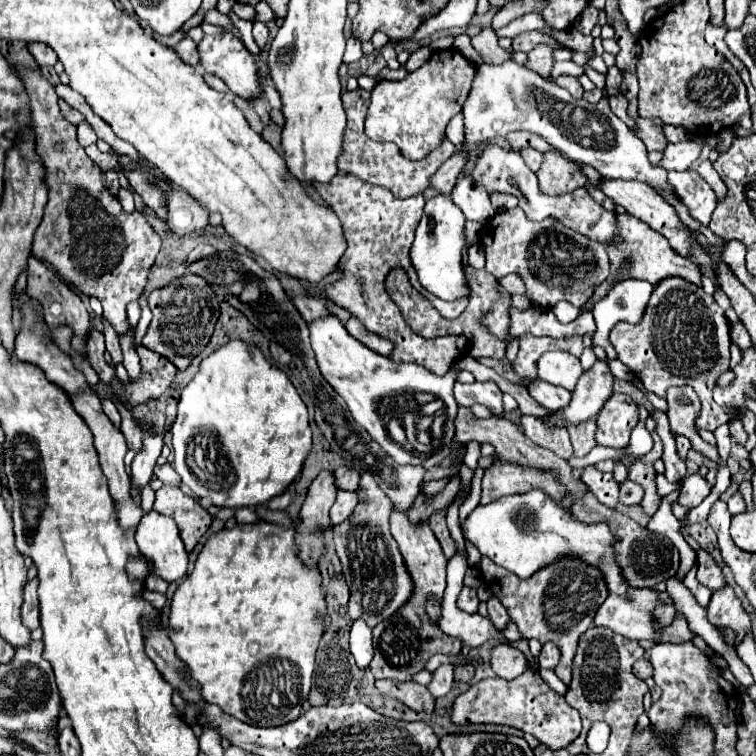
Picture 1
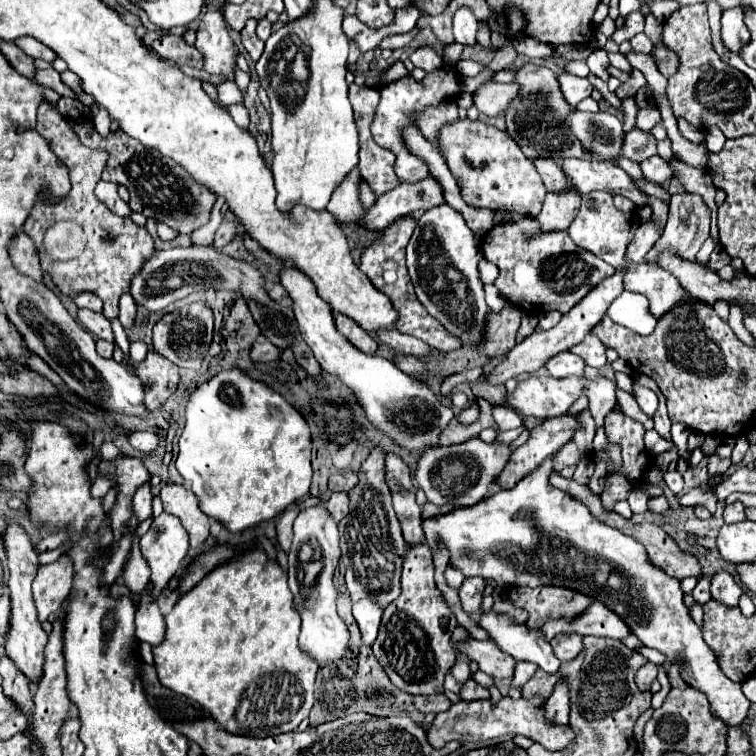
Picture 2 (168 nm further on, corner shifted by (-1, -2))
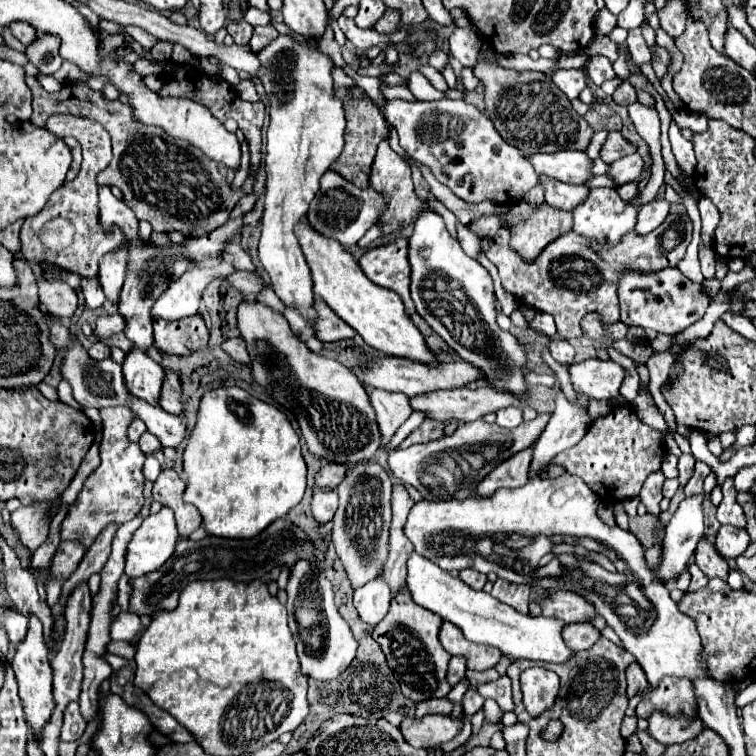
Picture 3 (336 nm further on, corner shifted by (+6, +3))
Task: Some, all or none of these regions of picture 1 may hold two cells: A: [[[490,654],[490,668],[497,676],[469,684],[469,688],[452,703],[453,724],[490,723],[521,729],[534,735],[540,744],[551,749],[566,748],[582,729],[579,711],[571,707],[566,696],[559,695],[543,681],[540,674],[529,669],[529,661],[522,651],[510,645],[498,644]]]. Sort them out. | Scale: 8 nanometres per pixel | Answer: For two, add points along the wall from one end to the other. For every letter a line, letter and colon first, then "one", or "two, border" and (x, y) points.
A: two, border (528, 669), (511, 679), (496, 676)

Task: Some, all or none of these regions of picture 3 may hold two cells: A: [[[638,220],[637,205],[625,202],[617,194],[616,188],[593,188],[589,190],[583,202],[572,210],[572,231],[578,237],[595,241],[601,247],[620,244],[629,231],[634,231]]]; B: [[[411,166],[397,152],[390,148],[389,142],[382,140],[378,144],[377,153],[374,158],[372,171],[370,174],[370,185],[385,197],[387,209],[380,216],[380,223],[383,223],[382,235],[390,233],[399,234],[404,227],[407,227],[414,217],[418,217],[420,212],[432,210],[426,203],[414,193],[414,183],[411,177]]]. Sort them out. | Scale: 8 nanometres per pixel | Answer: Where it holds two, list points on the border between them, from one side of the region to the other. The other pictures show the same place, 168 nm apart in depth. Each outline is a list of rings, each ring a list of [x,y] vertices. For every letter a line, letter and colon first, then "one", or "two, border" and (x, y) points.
A: one
B: one

